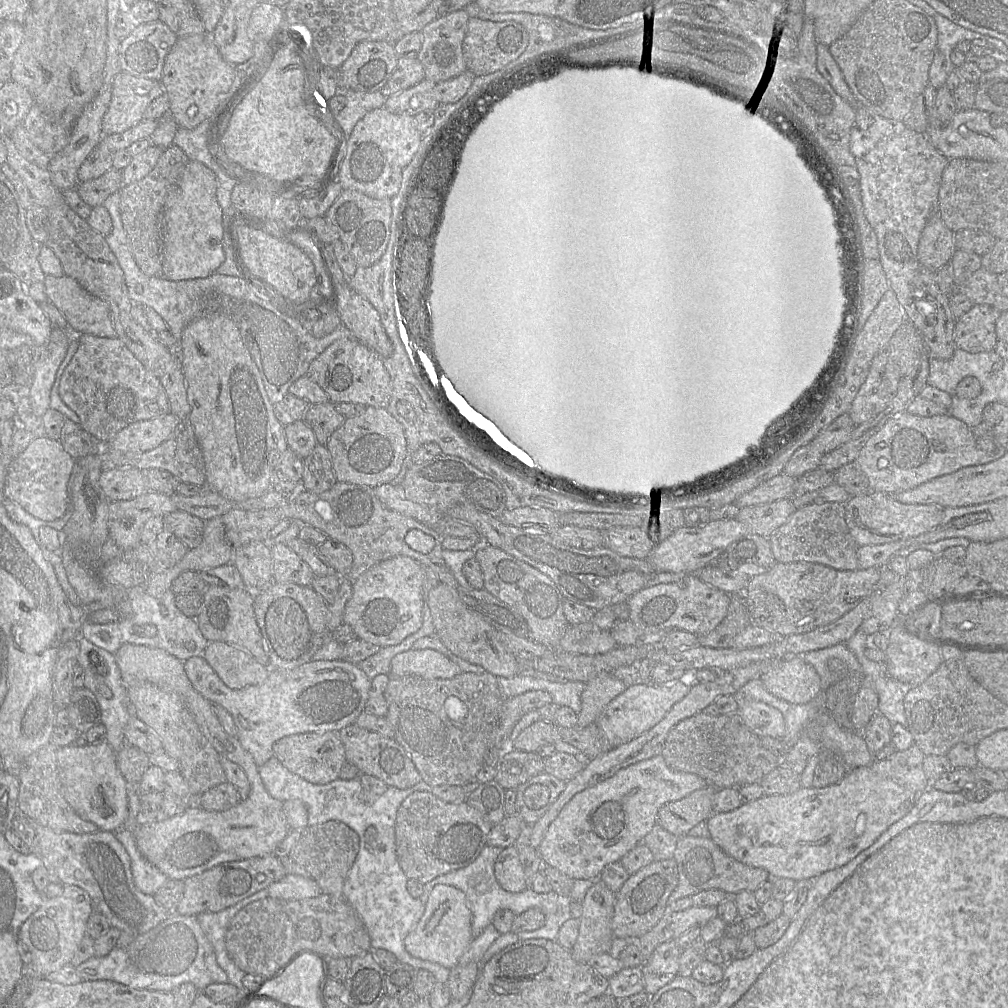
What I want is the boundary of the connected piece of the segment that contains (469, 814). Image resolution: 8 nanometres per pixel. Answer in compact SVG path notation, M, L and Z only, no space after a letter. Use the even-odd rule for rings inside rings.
M415 791L400 805L395 825L396 854L408 879L426 884L471 864L487 845L492 824L466 801L448 803L432 792Z

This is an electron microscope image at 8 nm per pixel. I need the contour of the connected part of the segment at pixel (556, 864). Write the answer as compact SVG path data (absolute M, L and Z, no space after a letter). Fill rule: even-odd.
M662 755L631 764L613 776L575 794L549 825L538 851L544 866L558 869L569 878L596 880L604 867L621 861L622 857L643 842L644 837L658 823L658 811L666 803L680 800L692 792L708 787L696 774L681 772L667 765Z

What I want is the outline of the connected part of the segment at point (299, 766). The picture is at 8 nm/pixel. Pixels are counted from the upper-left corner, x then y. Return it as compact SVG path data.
M311 732L283 737L273 745L276 757L289 771L313 784L328 784L339 778L346 753L338 732Z

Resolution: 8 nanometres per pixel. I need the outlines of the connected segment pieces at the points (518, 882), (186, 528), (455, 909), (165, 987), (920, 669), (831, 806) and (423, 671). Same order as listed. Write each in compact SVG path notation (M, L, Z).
M515 845L503 848L494 864L494 875L506 891L516 893L528 888Z
M176 510L164 516L164 528L172 532L188 549L196 548L203 539L205 521Z
M438 884L425 904L423 916L404 939L405 949L415 958L451 970L460 962L473 940L471 923L472 914L465 893L450 885Z
M175 912L148 932L136 935L128 946L115 946L107 955L93 956L75 969L85 981L110 980L134 989L167 992L174 992L186 982L194 984L199 991L204 991L212 983L228 982L197 916Z
M899 624L890 630L890 643L885 651L888 674L911 687L917 687L931 676L942 663L941 649L907 633Z
M861 766L852 769L849 774L839 783L823 788L801 788L791 794L765 795L764 797L742 804L739 808L725 813L713 813L706 821L710 838L729 856L746 865L763 868L769 874L770 878L788 878L795 881L814 880L821 874L839 868L859 853L871 846L892 824L903 818L914 806L916 797L919 794L913 794L904 786L896 783L890 778L886 778L876 773L871 766Z
M433 649L414 650L397 654L390 666L390 676L418 675L428 679L450 679L461 674L460 667Z

